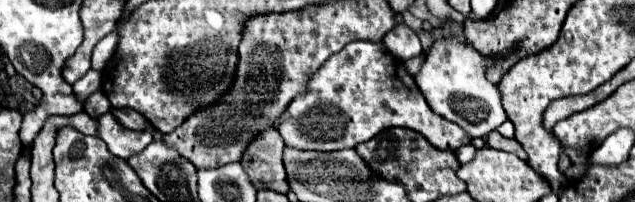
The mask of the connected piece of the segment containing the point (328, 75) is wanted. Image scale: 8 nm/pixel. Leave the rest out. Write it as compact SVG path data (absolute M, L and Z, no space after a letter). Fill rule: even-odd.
M350 42L340 52L332 54L310 78L308 90L296 96L288 110L282 114L278 128L286 146L298 150L344 150L374 138L378 132L402 126L420 132L432 146L456 152L460 146L472 142L470 134L454 122L438 118L426 106L414 78L406 72L402 60L394 58L384 42ZM392 76L392 78L390 78Z

